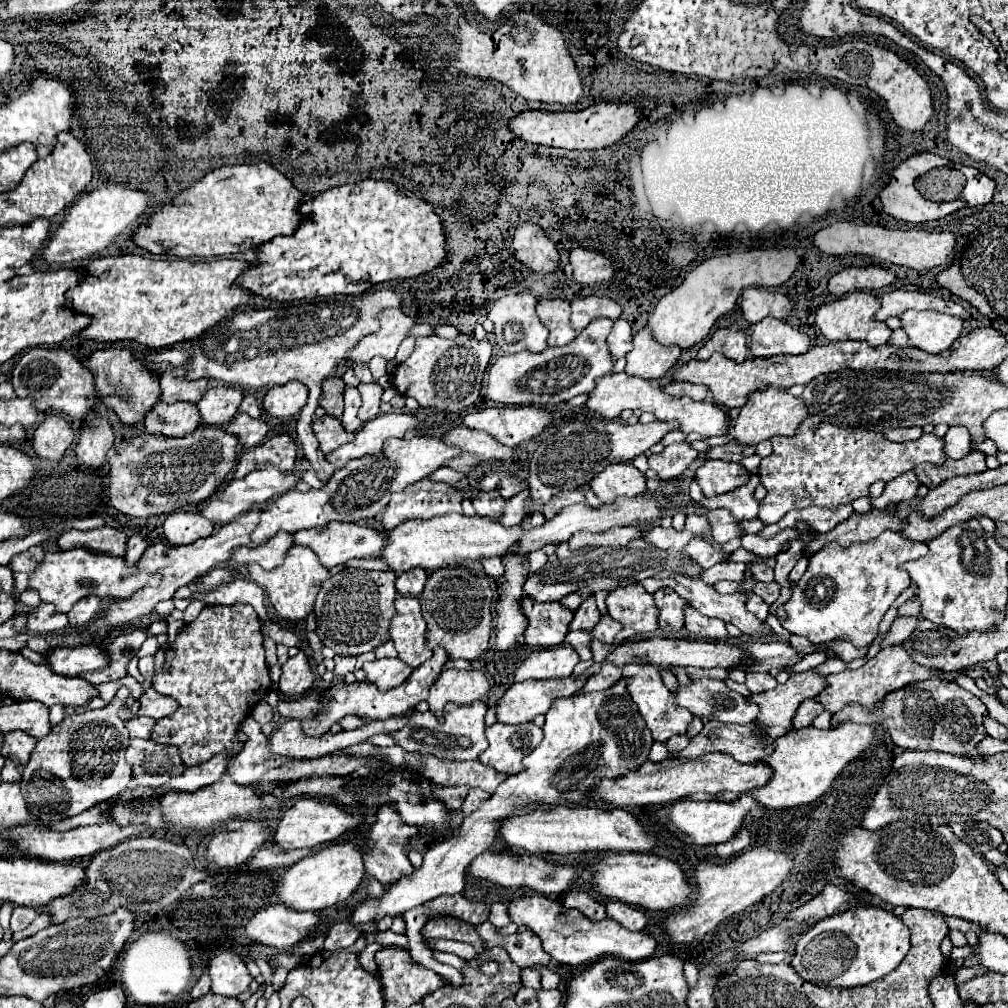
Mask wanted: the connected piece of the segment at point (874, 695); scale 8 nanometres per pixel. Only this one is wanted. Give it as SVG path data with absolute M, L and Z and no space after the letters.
M889 646L885 650L881 650L875 658L867 660L867 664L863 664L859 670L843 670L839 674L831 674L825 680L825 690L817 696L817 702L823 704L823 708L829 714L837 714L841 712L847 704L861 704L861 706L871 706L875 704L879 698L883 698L885 694L903 688L909 682L915 680L927 680L927 678L937 678L939 670L935 668L925 668L919 666L915 662L911 662L909 654L901 648L901 646Z

